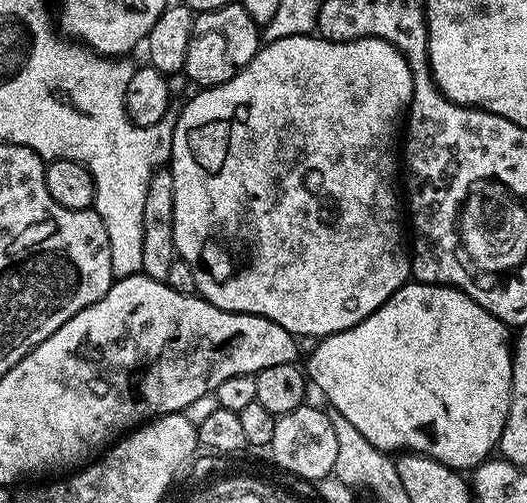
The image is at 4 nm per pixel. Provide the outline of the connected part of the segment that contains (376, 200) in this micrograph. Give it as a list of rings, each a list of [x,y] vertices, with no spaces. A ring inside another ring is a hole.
[[[316,34],[297,35],[283,37],[274,43],[266,43],[255,53],[255,57],[235,77],[231,77],[226,83],[220,83],[214,87],[207,87],[196,92],[198,95],[178,113],[173,123],[173,153],[167,164],[167,170],[172,173],[175,181],[175,221],[173,232],[175,233],[175,249],[177,258],[187,261],[195,273],[195,285],[201,298],[211,305],[215,305],[224,311],[238,311],[244,315],[258,315],[275,321],[275,325],[283,325],[295,337],[303,334],[313,334],[318,337],[334,335],[340,331],[351,329],[359,321],[363,321],[375,309],[379,309],[391,298],[403,284],[411,279],[411,251],[407,246],[407,231],[401,228],[403,223],[403,203],[397,200],[399,195],[399,132],[403,127],[403,120],[409,110],[409,103],[413,99],[413,74],[409,63],[403,57],[395,45],[391,45],[382,39],[352,39],[351,41],[331,41],[323,39]]]

